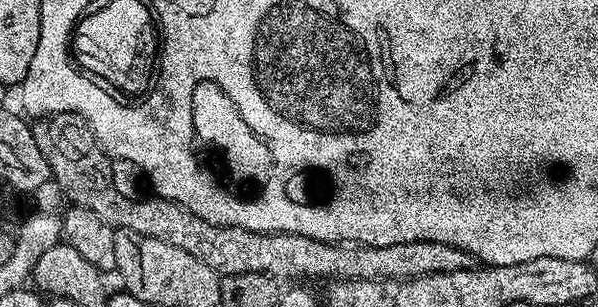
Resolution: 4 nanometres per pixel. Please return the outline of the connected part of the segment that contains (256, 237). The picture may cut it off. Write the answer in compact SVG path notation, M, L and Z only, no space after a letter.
M56 113L55 115L43 115L33 120L32 126L34 128L34 136L36 137L36 145L40 145L40 153L44 153L44 157L48 161L50 166L50 174L53 182L58 182L60 190L66 194L66 203L83 207L84 209L92 209L92 213L97 213L103 221L108 221L108 225L112 225L115 229L132 229L136 233L144 233L148 237L156 237L156 241L168 241L168 245L176 245L176 249L184 249L184 253L192 253L192 257L202 259L204 265L208 265L213 271L218 272L219 276L225 277L228 275L235 275L236 273L266 273L267 275L274 276L279 281L285 281L285 279L294 279L290 281L298 281L301 275L307 275L310 279L326 279L325 281L337 281L340 279L415 279L421 275L431 275L432 273L453 273L454 271L469 271L475 266L476 260L474 255L470 251L465 251L459 247L453 247L452 245L444 245L440 241L404 241L404 245L380 245L379 247L364 247L360 243L325 243L324 241L316 241L312 237L304 237L303 235L293 235L292 233L272 233L271 235L265 235L259 231L249 231L248 229L240 229L239 227L221 227L215 223L209 223L204 221L200 217L196 217L188 209L184 209L180 204L173 203L171 199L160 199L157 197L149 197L150 199L144 199L144 197L130 198L124 196L116 191L112 181L112 169L110 168L111 160L108 158L105 151L102 150L102 146L98 144L98 139L92 133L92 129L84 121L84 117L80 117L76 113Z

